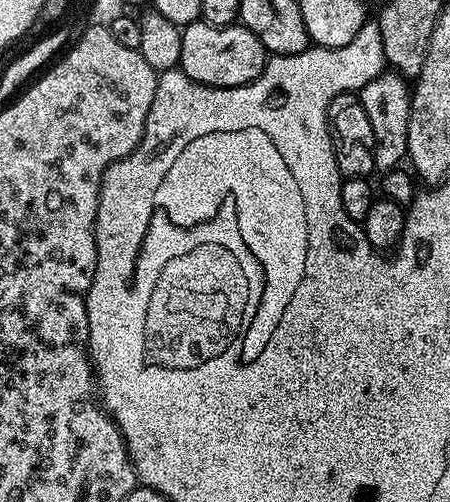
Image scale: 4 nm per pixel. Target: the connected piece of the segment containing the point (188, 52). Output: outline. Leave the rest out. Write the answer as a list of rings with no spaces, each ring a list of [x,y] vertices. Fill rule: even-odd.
[[[203,21],[191,23],[181,30],[182,57],[179,70],[194,81],[207,87],[241,87],[253,83],[264,72],[264,64],[270,55],[265,51],[262,41],[250,33],[243,25],[215,27]]]

